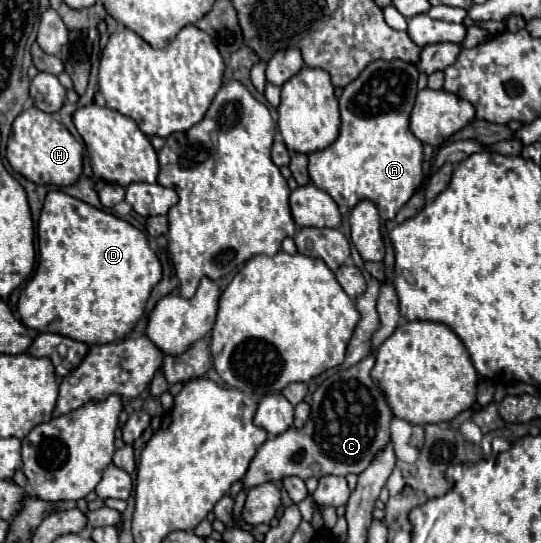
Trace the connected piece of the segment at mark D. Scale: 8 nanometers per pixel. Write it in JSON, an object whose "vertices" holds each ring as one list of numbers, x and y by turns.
{"vertices":[[49,191,41,209,39,225,39,263,35,275,25,285,17,311,29,329,67,335,89,345,107,345,125,339,143,317,151,289,161,279,161,263,149,247,147,235,113,213,95,209,63,191]]}

